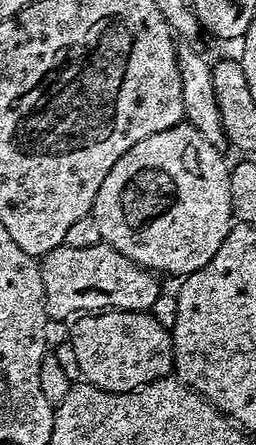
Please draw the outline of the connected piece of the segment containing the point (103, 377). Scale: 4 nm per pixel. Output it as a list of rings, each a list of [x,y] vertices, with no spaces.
[[[102,311],[81,315],[71,324],[70,342],[74,357],[78,360],[80,379],[103,391],[138,391],[159,379],[171,376],[174,371],[172,361],[172,332],[158,325],[158,321],[147,311]]]

